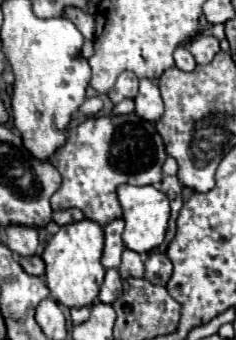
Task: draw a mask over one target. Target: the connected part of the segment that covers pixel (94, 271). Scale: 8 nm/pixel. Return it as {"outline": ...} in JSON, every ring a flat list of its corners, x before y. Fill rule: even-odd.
{"outline":[[79,221,77,225,65,225,51,237,43,251,43,261,47,265,45,279,51,291,51,297,73,309,73,307,91,307,97,301,99,287,105,277,105,267,101,265,103,251,103,229,95,221]]}

